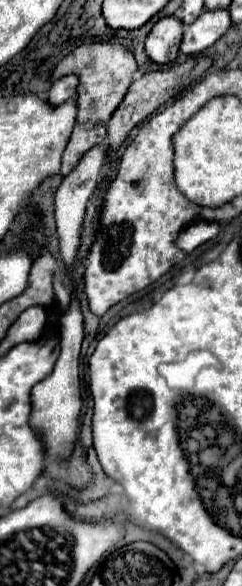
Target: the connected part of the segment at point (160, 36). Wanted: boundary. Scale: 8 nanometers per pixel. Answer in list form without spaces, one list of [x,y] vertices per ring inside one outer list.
[[[173,16],[161,18],[145,40],[147,56],[157,64],[173,62],[179,54],[181,34],[183,34],[183,24],[177,18]]]

